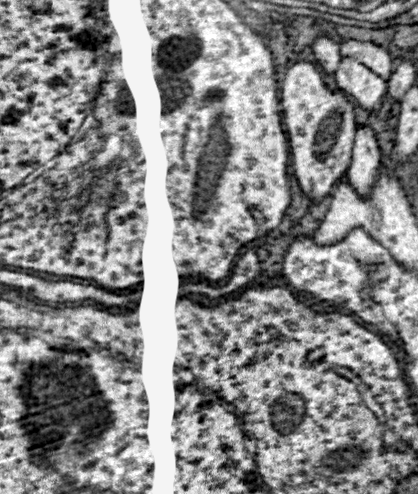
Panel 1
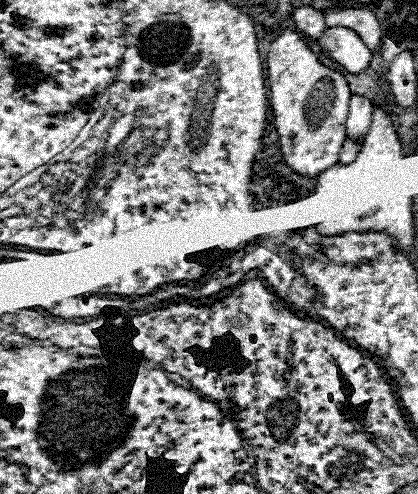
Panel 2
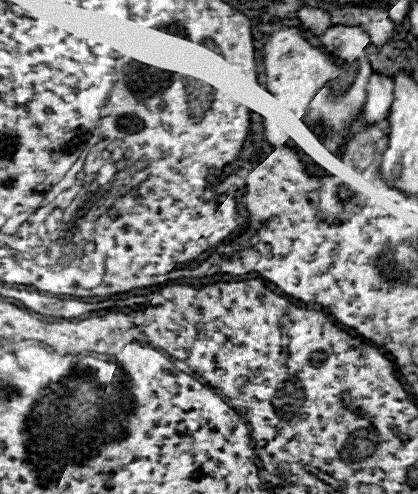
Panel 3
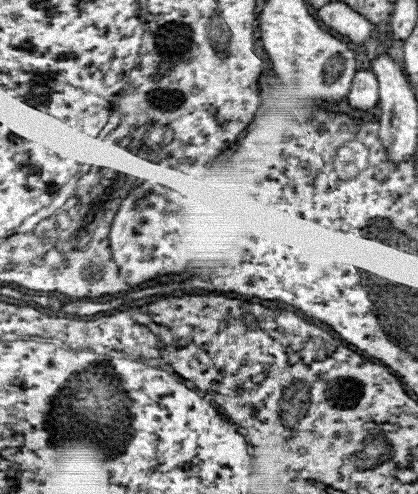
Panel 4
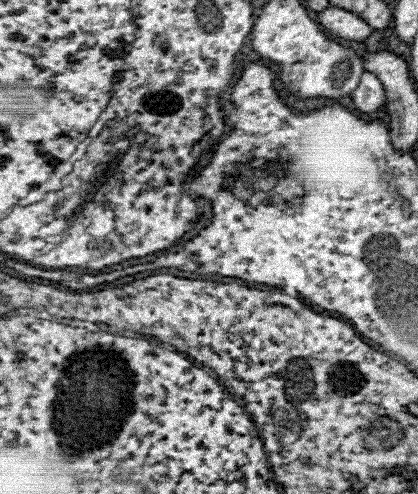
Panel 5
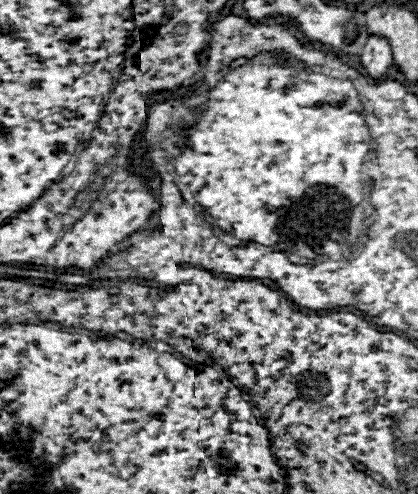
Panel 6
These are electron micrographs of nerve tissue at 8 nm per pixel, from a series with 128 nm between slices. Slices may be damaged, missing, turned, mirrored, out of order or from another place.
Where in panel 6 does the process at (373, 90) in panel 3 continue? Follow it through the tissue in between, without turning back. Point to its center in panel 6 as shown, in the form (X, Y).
(377, 57)

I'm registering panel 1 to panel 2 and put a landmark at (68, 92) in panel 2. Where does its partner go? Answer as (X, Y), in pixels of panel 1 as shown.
(53, 111)

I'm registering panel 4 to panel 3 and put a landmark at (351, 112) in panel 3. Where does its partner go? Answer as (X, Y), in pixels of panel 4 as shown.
(337, 116)

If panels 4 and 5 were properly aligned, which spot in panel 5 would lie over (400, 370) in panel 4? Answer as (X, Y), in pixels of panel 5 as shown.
(399, 353)

